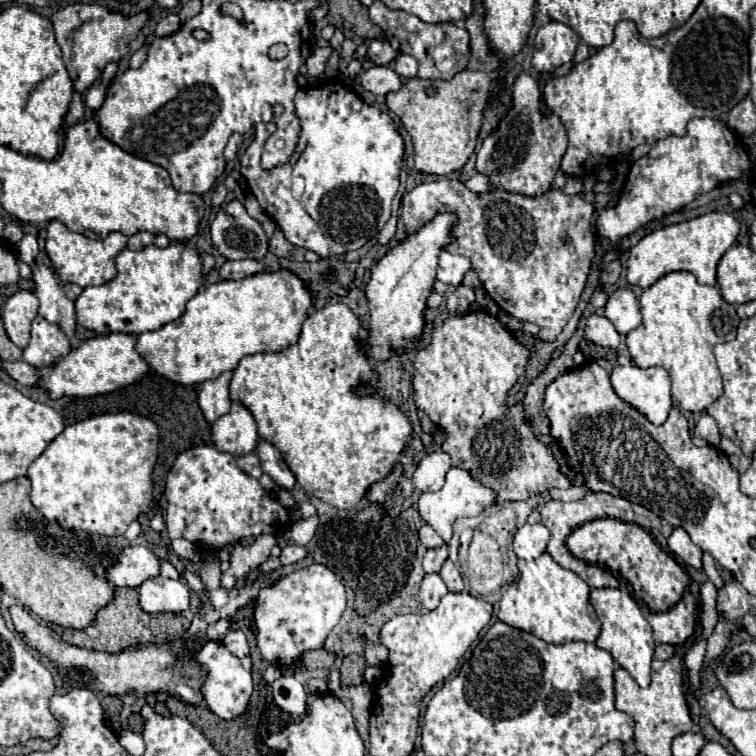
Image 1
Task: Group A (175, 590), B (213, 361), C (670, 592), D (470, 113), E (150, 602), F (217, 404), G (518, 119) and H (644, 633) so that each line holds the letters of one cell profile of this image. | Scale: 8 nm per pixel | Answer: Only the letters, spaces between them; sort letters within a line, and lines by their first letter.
A E
B
C
D
F
G
H

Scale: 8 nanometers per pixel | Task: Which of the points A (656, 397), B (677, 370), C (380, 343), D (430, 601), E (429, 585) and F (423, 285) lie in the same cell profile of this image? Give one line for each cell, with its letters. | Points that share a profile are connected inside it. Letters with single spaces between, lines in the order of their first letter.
A
B
C F
D E

